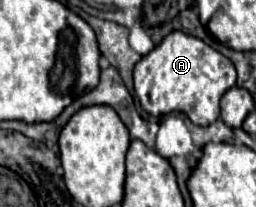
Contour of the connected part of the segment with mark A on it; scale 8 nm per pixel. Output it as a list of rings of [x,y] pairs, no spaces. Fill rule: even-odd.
[[[173,31],[135,65],[133,79],[135,95],[147,113],[159,117],[179,111],[195,125],[211,125],[219,117],[219,99],[235,85],[237,73],[227,57],[201,39]]]

